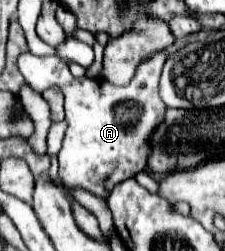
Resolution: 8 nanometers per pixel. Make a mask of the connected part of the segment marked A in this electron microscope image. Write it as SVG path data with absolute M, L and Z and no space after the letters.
M186 36L186 40L174 40L168 48L148 54L138 66L130 84L116 86L108 80L98 78L74 78L68 66L58 56L34 56L24 52L18 58L18 70L28 82L28 86L42 94L48 88L60 88L64 94L66 108L66 134L62 140L62 150L58 154L60 178L70 190L86 190L102 200L108 198L108 192L122 180L134 178L138 172L146 170L148 158L148 136L164 118L164 102L158 94L158 78L164 66L164 60L176 50L184 48L198 36Z

